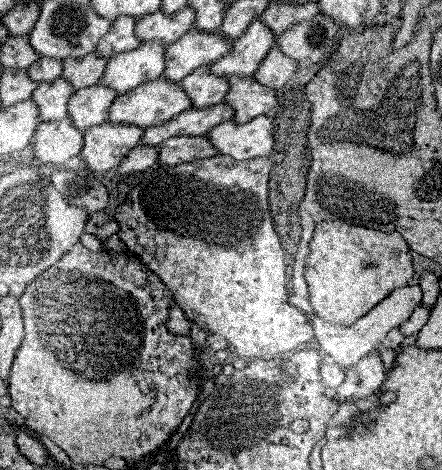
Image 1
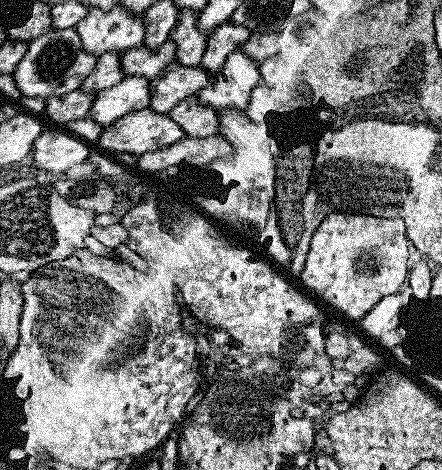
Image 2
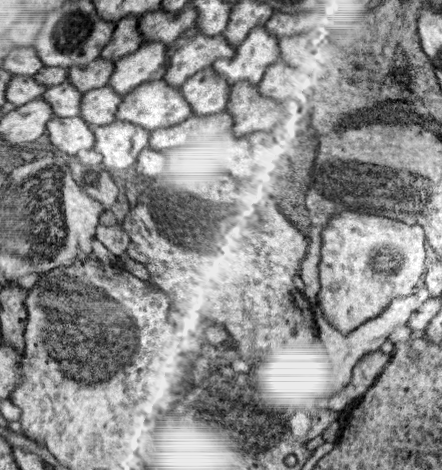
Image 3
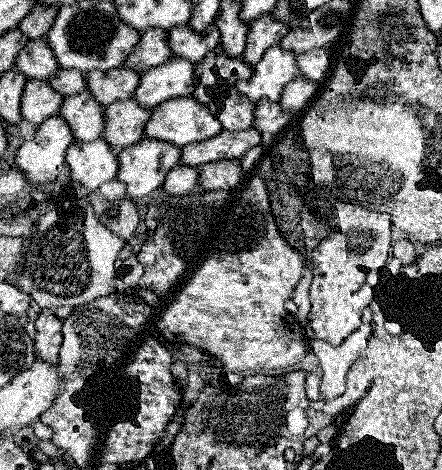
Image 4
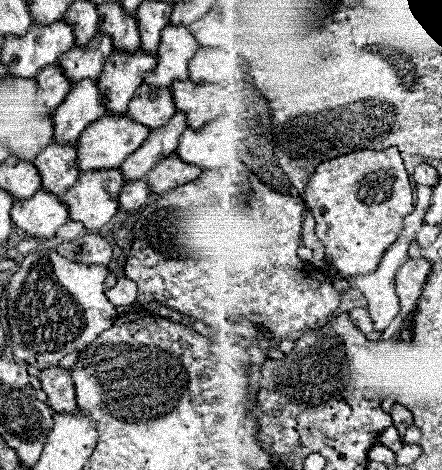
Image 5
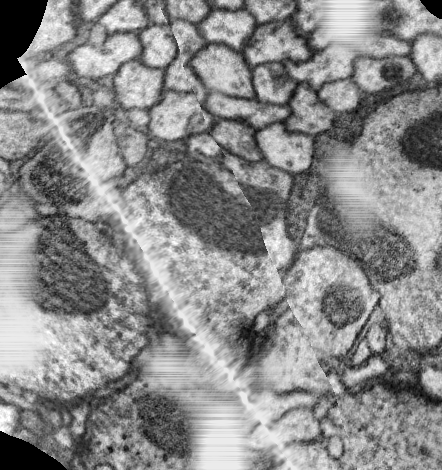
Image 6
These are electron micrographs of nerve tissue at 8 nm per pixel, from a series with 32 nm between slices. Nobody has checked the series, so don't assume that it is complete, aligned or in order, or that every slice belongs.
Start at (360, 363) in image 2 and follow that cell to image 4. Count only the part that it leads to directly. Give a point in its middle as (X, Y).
(363, 373)

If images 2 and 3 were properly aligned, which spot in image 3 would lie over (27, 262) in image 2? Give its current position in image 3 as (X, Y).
(31, 266)

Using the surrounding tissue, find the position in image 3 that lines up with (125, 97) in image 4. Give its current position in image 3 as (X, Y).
(101, 83)

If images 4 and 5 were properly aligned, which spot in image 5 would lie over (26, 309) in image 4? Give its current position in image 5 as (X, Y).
(27, 378)

